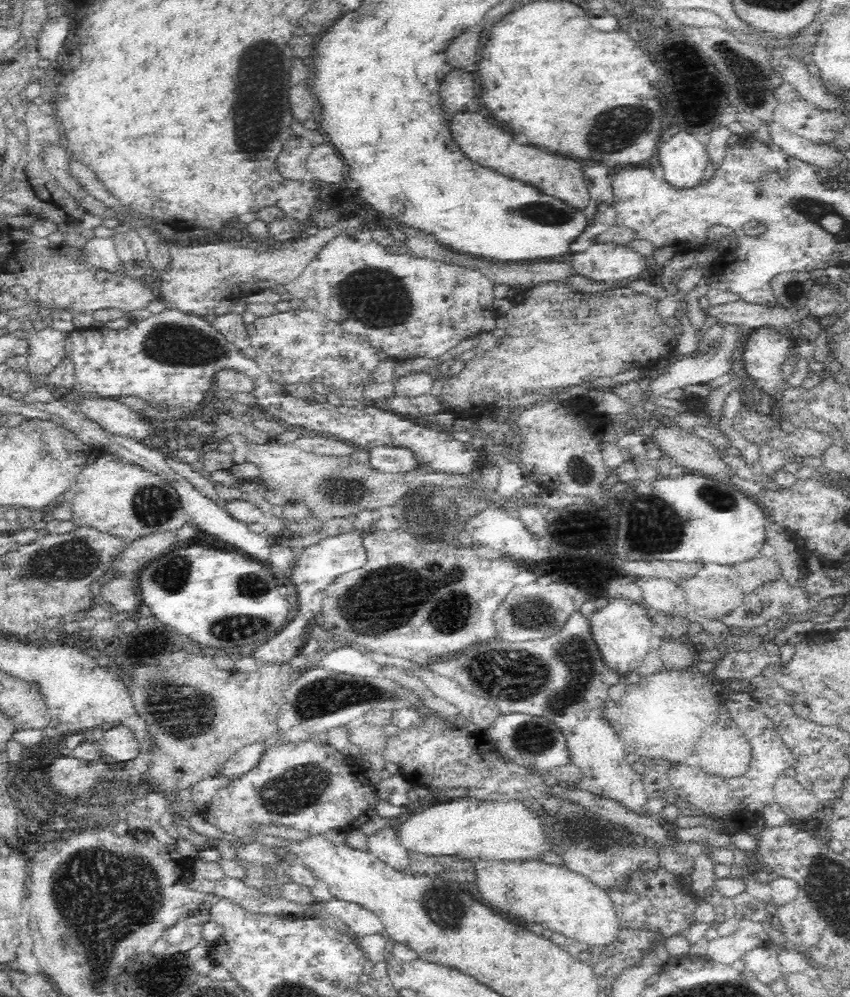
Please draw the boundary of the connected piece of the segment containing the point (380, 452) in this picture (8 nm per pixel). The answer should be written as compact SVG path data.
M374 446L370 450L369 464L382 472L405 473L418 467L410 448L400 446Z

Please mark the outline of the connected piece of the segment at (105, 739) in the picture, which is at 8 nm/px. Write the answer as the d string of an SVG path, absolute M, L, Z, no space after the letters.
M125 726L105 728L96 742L109 762L131 761L139 756L141 749L136 735Z

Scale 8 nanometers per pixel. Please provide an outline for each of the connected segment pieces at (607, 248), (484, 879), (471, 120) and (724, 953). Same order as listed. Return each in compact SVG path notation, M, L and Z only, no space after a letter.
M594 241L586 251L571 254L566 259L574 263L576 273L592 280L596 288L600 288L600 284L637 284L636 278L640 278L640 274L648 268L645 256L634 252L630 246L614 243Z
M474 862L477 873L478 892L486 905L506 912L510 918L524 922L540 922L553 932L588 944L588 946L609 946L618 940L621 932L620 920L614 909L609 892L590 882L580 874L572 873L566 867L532 862Z
M458 112L450 120L450 132L454 132L454 140L458 140L460 150L474 162L492 168L508 178L525 182L535 186L544 194L558 198L570 205L585 209L590 201L588 188L589 181L584 176L583 168L580 170L580 162L572 158L564 158L558 154L546 154L540 148L522 146L514 142L512 134L504 132L502 128L488 122L480 112Z
M739 917L738 929L729 936L718 937L706 943L704 957L721 964L732 965L738 959L746 959L747 953L754 948L768 945L768 932L764 930L764 924Z

